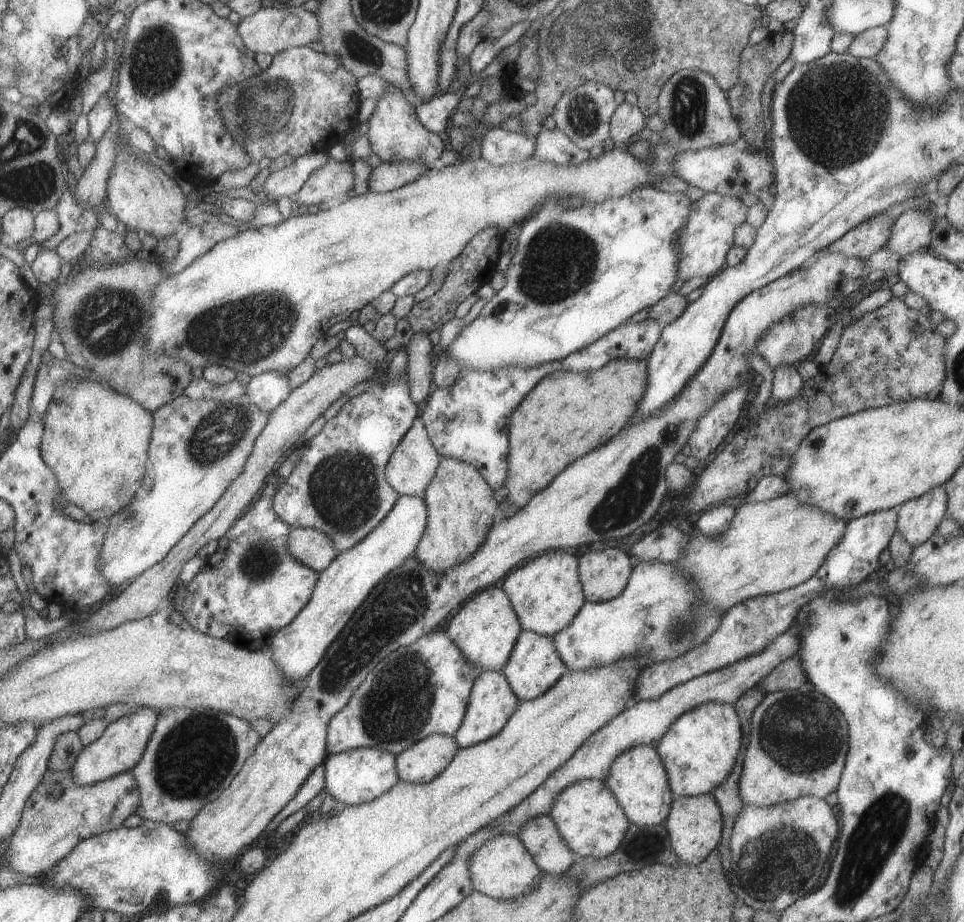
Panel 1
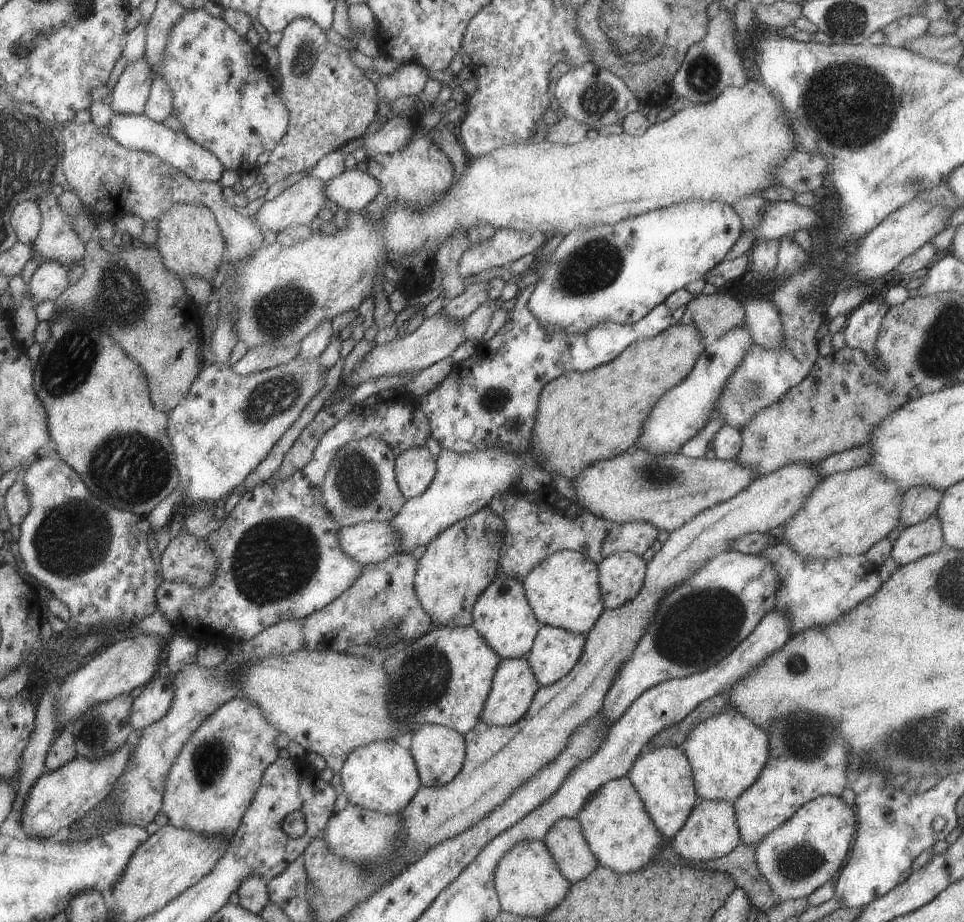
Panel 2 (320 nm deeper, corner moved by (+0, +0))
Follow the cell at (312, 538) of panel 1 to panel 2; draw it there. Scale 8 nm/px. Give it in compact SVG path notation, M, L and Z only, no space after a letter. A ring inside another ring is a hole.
M369 521L341 527L338 543L342 553L361 566L383 562L400 552L398 534L389 521Z

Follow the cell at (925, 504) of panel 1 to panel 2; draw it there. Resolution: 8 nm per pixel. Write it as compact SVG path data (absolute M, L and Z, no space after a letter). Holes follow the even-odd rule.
M935 514L925 520L905 527L894 540L890 556L899 565L938 551L943 544L940 522Z

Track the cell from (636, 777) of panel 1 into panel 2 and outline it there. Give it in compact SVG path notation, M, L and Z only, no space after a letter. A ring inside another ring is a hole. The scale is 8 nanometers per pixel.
M680 746L652 748L637 755L627 778L641 798L650 821L665 839L673 838L683 826L690 810L702 800L696 793L689 761Z

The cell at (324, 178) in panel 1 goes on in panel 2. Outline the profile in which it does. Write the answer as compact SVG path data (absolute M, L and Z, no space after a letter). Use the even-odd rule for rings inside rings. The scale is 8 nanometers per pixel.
M310 175L303 176L275 198L266 200L252 214L252 220L259 222L261 231L268 237L287 227L308 225L317 212L327 206L323 186L323 180Z

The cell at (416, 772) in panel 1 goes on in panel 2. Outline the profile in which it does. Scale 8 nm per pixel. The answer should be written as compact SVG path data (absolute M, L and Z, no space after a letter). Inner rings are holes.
M421 725L411 732L405 745L411 753L421 785L444 785L461 770L465 752L464 736L452 728L443 725Z

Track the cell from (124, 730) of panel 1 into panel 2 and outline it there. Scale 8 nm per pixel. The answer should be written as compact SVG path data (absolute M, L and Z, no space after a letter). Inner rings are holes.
M128 743L95 761L75 756L63 766L43 772L28 788L20 810L20 828L33 839L51 838L60 828L69 827L96 807L114 788L129 760Z

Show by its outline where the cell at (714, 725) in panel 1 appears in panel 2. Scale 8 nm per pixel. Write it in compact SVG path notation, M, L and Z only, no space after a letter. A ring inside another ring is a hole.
M735 710L717 713L694 726L680 747L689 761L698 796L733 802L763 770L769 758L768 742L767 732Z

